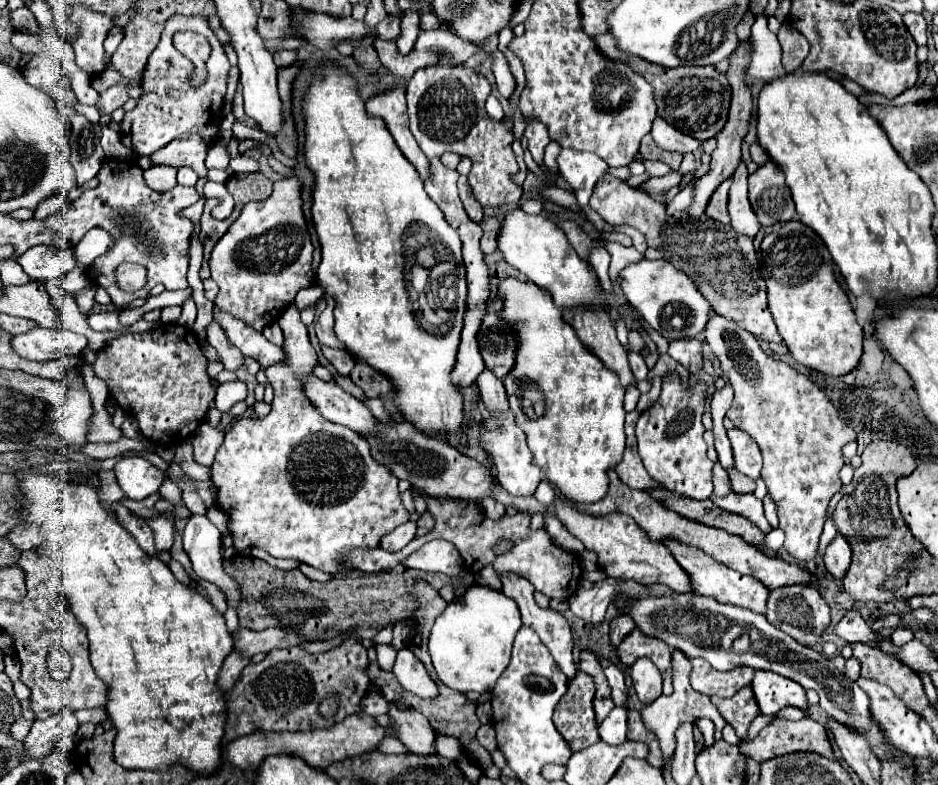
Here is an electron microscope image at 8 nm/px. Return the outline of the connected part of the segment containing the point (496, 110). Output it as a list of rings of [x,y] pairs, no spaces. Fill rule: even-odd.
[[[494,95],[488,97],[488,101],[486,101],[486,111],[488,111],[488,115],[490,115],[492,119],[502,119],[502,117],[504,117],[502,105],[500,105],[500,101],[498,101]]]

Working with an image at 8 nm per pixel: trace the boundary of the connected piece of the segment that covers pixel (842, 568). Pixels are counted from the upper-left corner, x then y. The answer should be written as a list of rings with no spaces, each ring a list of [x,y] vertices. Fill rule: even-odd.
[[[836,535],[826,551],[824,551],[824,563],[826,563],[826,569],[832,577],[836,579],[842,579],[846,575],[846,569],[850,567],[850,557],[852,557],[852,551],[850,551],[850,543],[846,541],[844,535]]]

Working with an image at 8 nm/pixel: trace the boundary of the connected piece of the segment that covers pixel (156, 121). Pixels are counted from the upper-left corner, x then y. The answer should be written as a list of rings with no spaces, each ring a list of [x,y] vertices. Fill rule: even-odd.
[[[198,15],[170,17],[170,21],[166,21],[158,47],[154,49],[154,57],[148,59],[148,69],[142,81],[142,89],[146,95],[138,99],[138,105],[132,111],[128,111],[120,123],[122,143],[128,149],[132,149],[136,155],[152,155],[164,145],[168,145],[174,137],[182,137],[188,133],[200,133],[208,143],[216,141],[218,125],[222,119],[222,103],[224,103],[224,93],[228,83],[228,71],[230,71],[230,61],[224,53],[224,47],[220,45],[214,31],[210,29],[206,17],[198,17]],[[180,29],[192,29],[196,33],[202,33],[208,37],[212,45],[212,53],[206,63],[208,81],[200,87],[194,87],[188,83],[188,77],[194,71],[194,65],[188,57],[184,57],[172,45],[172,35]]]

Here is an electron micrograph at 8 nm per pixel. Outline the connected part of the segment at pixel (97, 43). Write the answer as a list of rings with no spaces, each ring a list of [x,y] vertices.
[[[74,5],[70,19],[80,27],[80,35],[72,43],[72,49],[76,53],[76,63],[88,75],[94,77],[106,69],[102,43],[108,35],[108,27],[112,23],[112,17],[92,13],[92,11],[84,9],[82,5]]]

